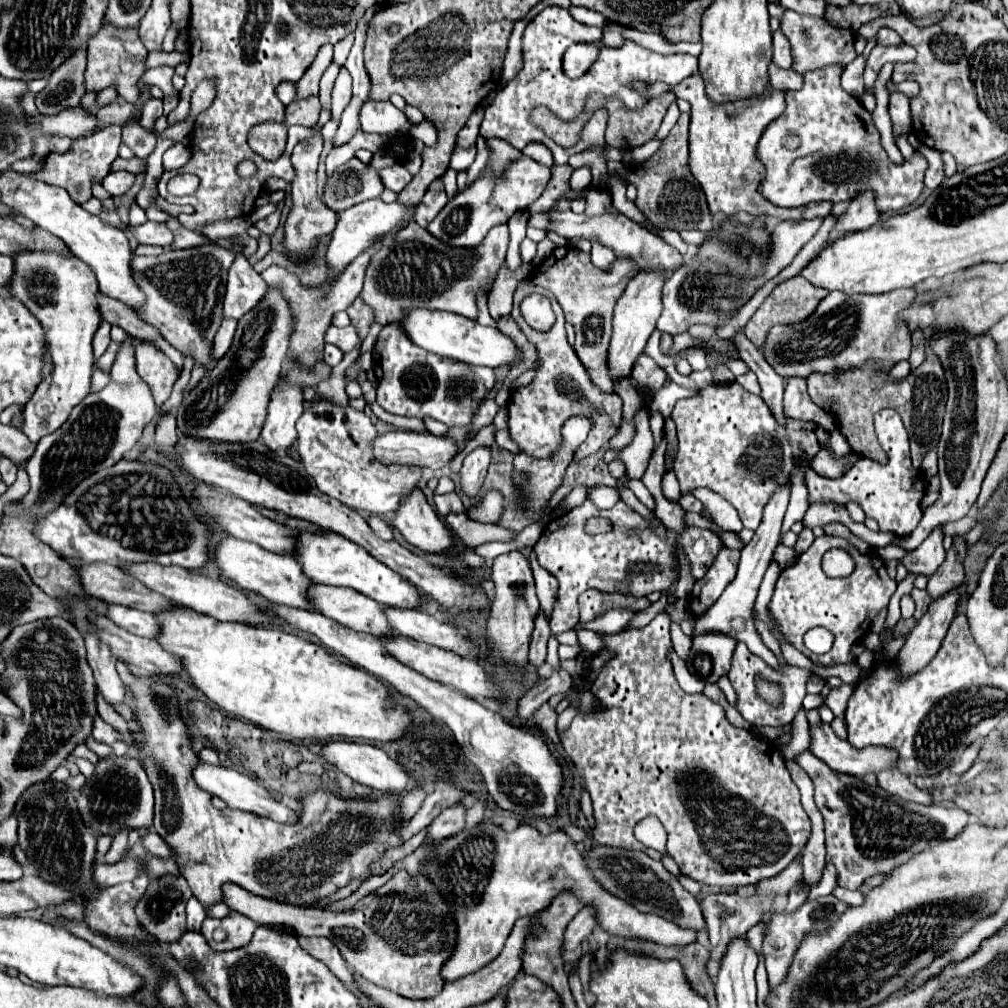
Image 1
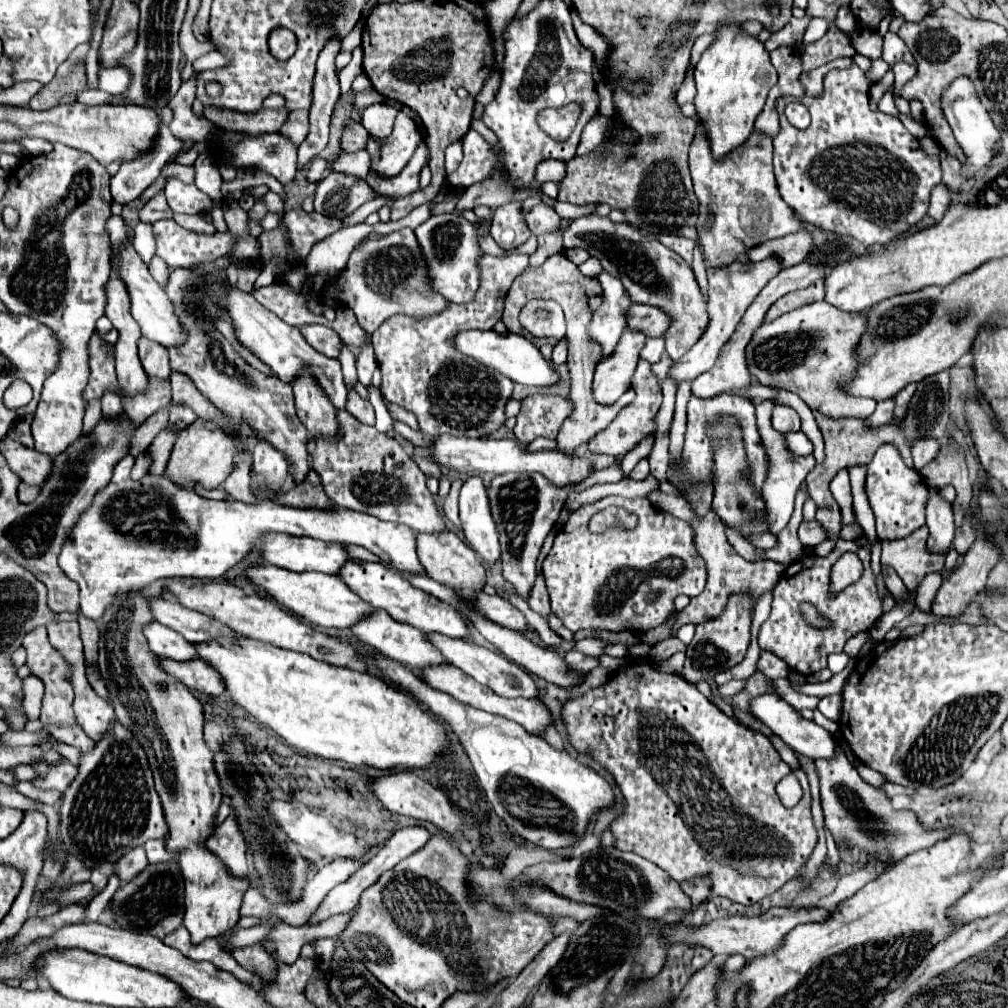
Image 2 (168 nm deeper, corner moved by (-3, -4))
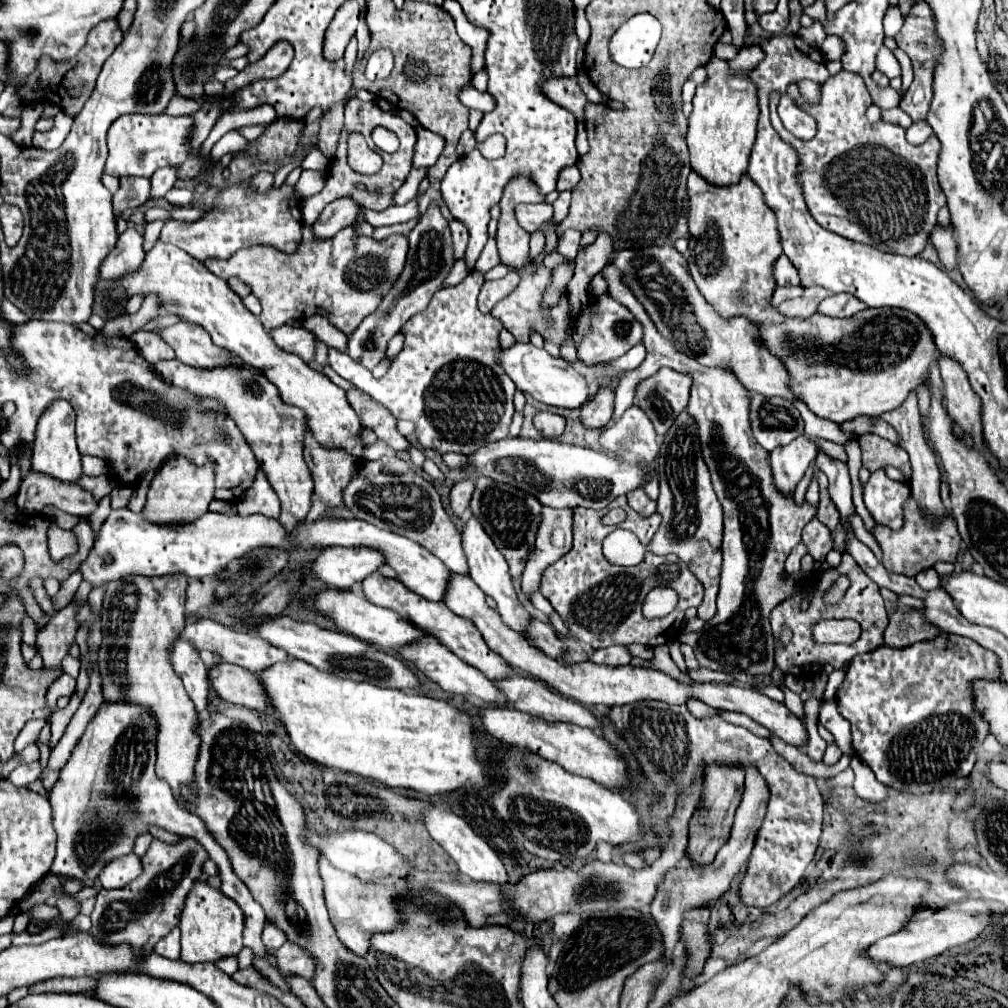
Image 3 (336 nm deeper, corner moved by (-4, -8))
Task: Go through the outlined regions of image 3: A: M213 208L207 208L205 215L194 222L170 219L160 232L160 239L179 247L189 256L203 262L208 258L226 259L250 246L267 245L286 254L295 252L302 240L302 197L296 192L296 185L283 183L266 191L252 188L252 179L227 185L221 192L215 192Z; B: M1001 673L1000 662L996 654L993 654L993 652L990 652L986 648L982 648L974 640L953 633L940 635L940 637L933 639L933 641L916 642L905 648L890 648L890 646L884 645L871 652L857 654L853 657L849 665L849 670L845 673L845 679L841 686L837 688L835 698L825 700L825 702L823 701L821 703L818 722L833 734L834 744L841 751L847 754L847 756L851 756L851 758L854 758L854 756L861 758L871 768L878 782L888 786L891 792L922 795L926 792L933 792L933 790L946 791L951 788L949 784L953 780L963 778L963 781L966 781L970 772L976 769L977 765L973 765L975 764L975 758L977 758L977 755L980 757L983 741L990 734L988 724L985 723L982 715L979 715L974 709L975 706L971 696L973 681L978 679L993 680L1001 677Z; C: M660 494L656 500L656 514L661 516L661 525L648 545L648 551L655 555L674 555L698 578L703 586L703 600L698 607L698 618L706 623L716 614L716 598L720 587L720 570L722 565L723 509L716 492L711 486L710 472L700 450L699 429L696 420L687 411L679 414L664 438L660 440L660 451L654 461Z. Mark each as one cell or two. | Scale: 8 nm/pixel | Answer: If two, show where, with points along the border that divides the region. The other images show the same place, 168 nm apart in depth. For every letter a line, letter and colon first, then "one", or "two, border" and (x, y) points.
A: one
B: two, border (834, 699), (836, 710), (849, 725), (852, 747), (856, 755)
C: one

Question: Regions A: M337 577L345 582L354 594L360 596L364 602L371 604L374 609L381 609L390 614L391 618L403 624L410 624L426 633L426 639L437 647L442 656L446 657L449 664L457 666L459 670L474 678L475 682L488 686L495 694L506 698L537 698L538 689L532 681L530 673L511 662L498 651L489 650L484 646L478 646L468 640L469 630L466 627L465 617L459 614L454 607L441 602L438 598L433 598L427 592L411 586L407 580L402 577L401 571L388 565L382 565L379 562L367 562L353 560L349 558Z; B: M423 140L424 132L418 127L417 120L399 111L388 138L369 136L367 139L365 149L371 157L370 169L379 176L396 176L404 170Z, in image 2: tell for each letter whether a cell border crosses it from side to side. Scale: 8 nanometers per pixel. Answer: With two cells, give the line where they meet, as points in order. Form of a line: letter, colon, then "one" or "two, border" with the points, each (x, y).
A: two, border (426, 633), (438, 632), (450, 637), (467, 639)
B: one

